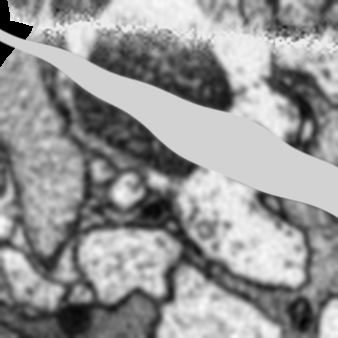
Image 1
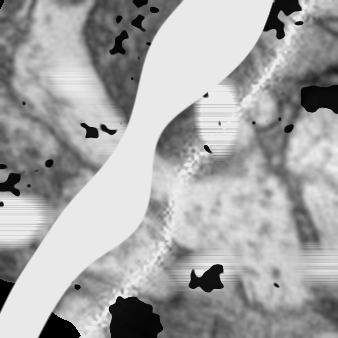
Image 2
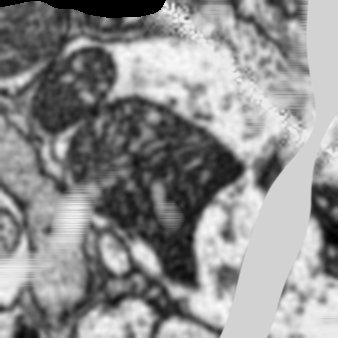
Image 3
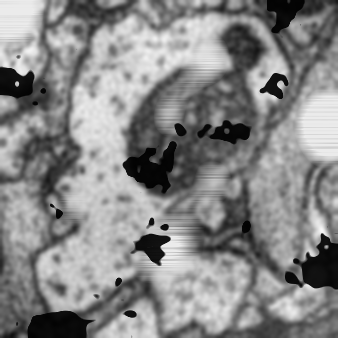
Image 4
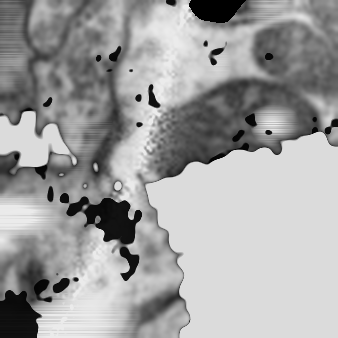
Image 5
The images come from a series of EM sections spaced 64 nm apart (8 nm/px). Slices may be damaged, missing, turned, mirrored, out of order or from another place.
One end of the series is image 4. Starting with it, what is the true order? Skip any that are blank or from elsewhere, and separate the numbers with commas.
4, 1, 2, 5, 3

